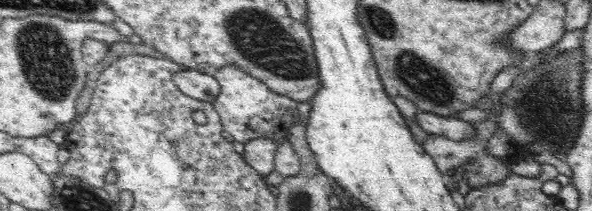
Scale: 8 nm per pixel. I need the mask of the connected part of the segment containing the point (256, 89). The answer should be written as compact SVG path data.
M224 68L214 72L214 79L220 84L221 92L213 100L213 107L220 115L223 130L230 132L234 140L246 144L250 140L270 137L280 144L286 139L284 129L292 124L292 118L298 115L298 103L270 90L265 83L252 77L242 68Z

